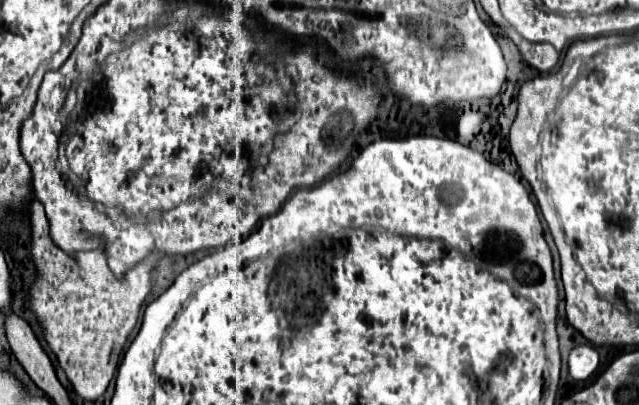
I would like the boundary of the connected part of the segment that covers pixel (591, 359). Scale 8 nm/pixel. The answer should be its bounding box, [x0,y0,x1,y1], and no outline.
[569,344,599,380]

